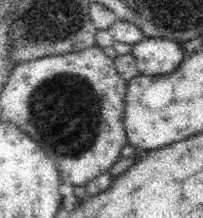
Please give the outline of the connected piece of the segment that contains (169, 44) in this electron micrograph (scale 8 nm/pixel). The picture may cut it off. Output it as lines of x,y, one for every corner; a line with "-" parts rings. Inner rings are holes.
146,37
131,48
138,71
144,76
170,75
184,59
182,51
177,41

